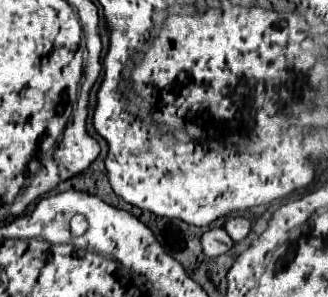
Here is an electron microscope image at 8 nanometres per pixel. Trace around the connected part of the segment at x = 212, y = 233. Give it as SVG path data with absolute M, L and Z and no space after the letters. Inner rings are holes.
M212 228L212 230L204 232L202 238L200 238L200 242L202 242L202 252L206 256L210 256L210 258L216 258L216 256L224 254L234 244L232 238L226 234L224 228Z

